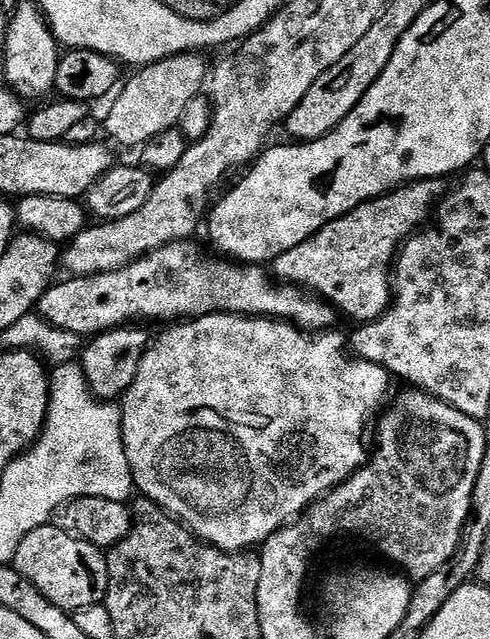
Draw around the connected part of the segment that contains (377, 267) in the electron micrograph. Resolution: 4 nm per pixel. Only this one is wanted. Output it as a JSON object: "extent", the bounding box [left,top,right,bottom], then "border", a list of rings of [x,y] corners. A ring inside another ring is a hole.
{"extent":[272,180,443,325],"border":[[[414,180],[412,184],[394,188],[385,196],[368,200],[355,210],[343,214],[343,218],[320,228],[311,238],[307,238],[307,242],[299,242],[295,250],[287,250],[287,254],[272,260],[272,275],[278,281],[296,284],[297,287],[316,294],[320,299],[332,304],[342,317],[350,316],[351,319],[357,320],[358,325],[370,324],[389,308],[391,265],[401,245],[434,215],[443,195],[441,186],[441,180]]]}

